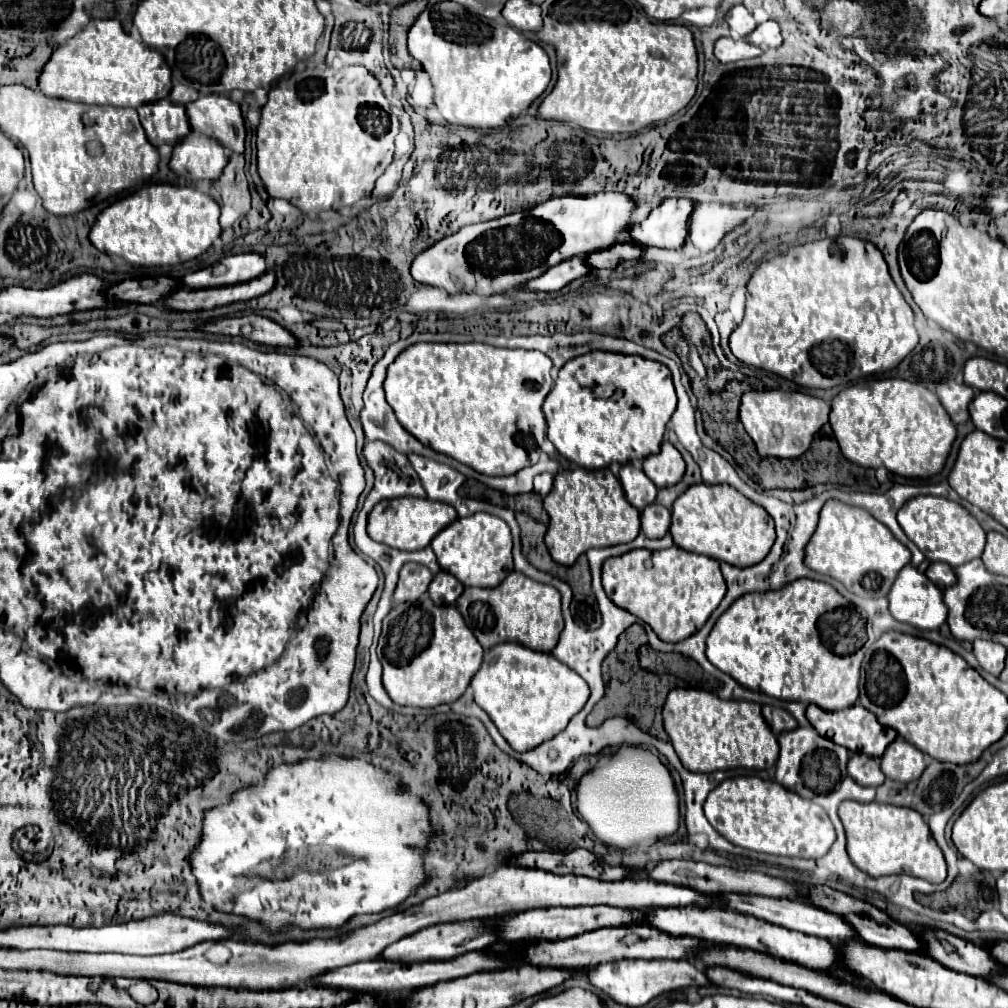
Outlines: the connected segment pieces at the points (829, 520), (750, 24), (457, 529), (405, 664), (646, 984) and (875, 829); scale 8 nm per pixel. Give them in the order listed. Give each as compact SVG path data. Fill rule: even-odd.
M838 499L826 501L820 523L806 545L804 565L816 573L838 579L848 591L860 597L886 597L898 571L910 563L910 551L874 519L866 509L844 505Z
M734 5L734 7L728 11L726 21L728 21L730 29L736 31L742 39L744 39L752 29L756 29L756 21L754 21L752 13L750 13L744 5Z
M474 513L470 517L456 519L434 537L432 549L438 557L438 565L450 575L456 575L456 579L466 587L498 587L514 569L510 527L490 513Z
M422 597L414 603L400 603L386 615L378 641L378 657L384 667L382 685L394 703L436 707L462 697L470 679L480 669L484 649L454 605L438 607L430 597Z
M614 961L614 963L604 963L604 965L596 965L594 969L588 969L588 979L594 987L602 989L610 999L614 999L616 1003L628 1005L628 1007L642 1007L646 1005L650 999L654 999L660 993L666 991L674 991L674 989L682 989L682 987L710 987L712 981L704 975L704 969L692 961Z
M844 801L838 809L840 821L846 829L848 855L852 863L872 877L906 873L926 879L930 883L942 883L946 879L946 861L934 841L924 817L908 807L894 807L884 803L856 803Z

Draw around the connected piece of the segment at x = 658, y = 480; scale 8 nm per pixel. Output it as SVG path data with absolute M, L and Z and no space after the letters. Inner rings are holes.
M662 443L658 455L650 455L644 459L644 473L654 481L658 489L676 485L686 471L686 463L678 449L672 443Z

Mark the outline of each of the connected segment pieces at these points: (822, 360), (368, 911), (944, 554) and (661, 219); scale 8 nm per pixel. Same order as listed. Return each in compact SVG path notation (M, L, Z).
M834 237L834 239L822 239L818 243L806 245L806 247L796 247L794 251L788 251L786 255L762 263L750 277L748 281L748 295L746 297L746 315L742 319L742 323L732 331L730 335L730 349L736 355L738 361L742 361L744 365L752 365L756 369L764 369L770 371L774 375L780 375L788 381L798 383L800 387L808 387L808 389L832 389L836 385L846 385L852 381L858 381L862 377L870 377L870 375L880 375L886 373L890 369L894 369L916 345L918 345L918 333L914 327L914 315L910 305L904 301L904 297L900 295L900 291L896 289L890 273L888 273L888 265L882 257L882 253L878 251L878 247L870 241L862 241L856 237Z
M324 755L322 759L302 759L298 763L286 763L280 767L272 767L272 771L280 771L280 775L272 775L272 777L268 775L264 785L244 785L236 793L230 795L226 805L204 811L200 843L190 851L188 863L192 867L192 875L198 881L202 899L214 911L228 913L228 915L242 915L250 921L258 921L272 935L288 931L292 927L298 927L302 931L338 929L354 915L374 915L374 913L384 913L386 909L396 909L410 895L414 895L418 887L422 887L430 879L428 871L424 869L426 847L436 835L436 829L430 819L430 807L418 795L408 791L404 783L392 771L384 767L376 767L358 757L340 757L340 755Z
M920 495L910 499L898 511L898 523L908 535L908 539L916 543L918 549L926 555L928 561L942 561L948 563L950 567L958 567L980 557L984 551L986 533L980 527L980 523L962 505L948 501L944 497Z
M666 199L656 207L646 221L632 227L632 241L638 245L652 245L664 249L680 249L688 237L688 219L694 201Z

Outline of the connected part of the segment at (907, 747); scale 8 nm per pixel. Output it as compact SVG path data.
M896 737L890 747L884 751L880 759L882 773L898 783L910 783L916 781L924 771L924 755L920 749L904 741L902 737Z

